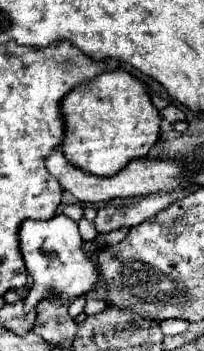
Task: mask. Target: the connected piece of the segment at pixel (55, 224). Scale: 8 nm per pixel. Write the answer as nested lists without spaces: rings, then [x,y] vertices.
[[[58,214],[46,222],[26,220],[20,226],[20,250],[26,262],[26,270],[32,276],[32,288],[24,298],[24,310],[36,308],[42,300],[60,300],[72,304],[76,298],[86,296],[98,284],[98,268],[92,258],[82,250],[84,240],[80,238],[76,222],[68,216]]]

